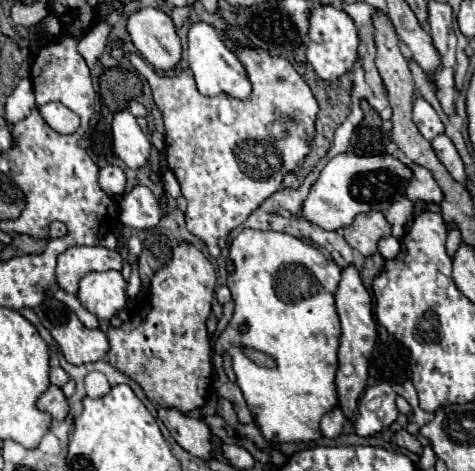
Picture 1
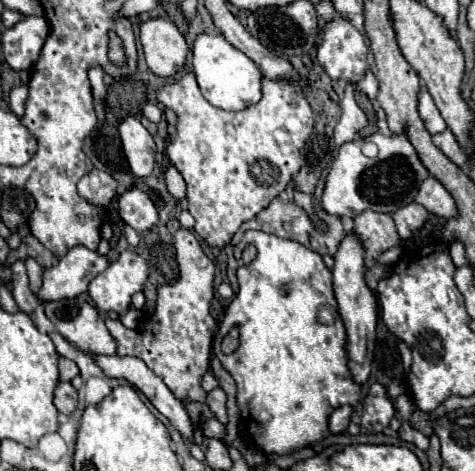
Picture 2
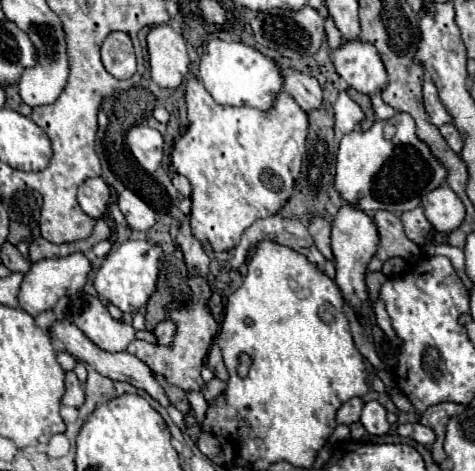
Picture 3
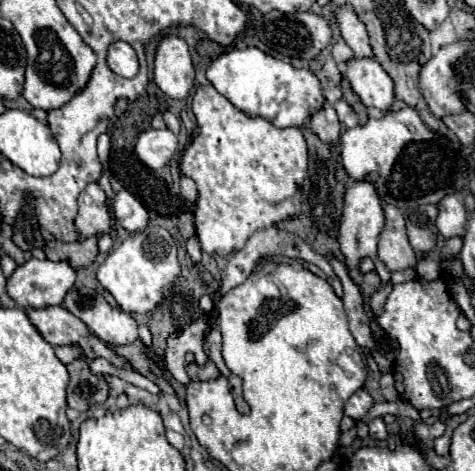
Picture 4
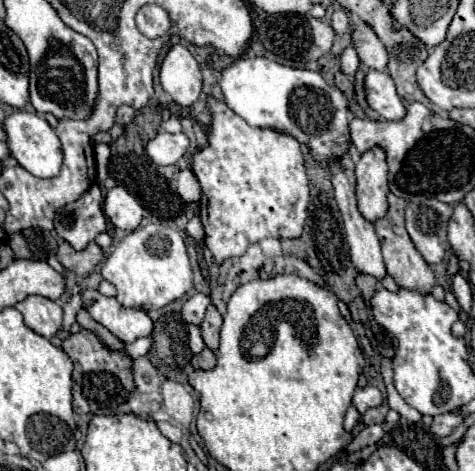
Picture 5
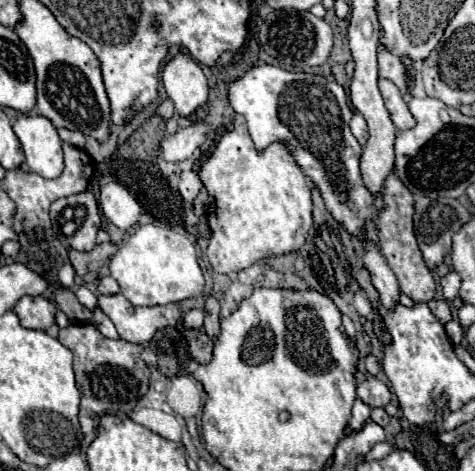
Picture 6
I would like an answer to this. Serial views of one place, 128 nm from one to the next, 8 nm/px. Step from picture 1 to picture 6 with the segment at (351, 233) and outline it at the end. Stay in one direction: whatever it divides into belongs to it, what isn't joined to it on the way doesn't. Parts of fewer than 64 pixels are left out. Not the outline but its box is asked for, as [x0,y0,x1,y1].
[380,170,434,302]

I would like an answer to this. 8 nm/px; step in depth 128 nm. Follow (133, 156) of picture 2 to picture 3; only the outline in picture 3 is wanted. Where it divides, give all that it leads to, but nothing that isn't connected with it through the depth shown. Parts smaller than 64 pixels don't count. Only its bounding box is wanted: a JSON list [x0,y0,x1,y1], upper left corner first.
[128,124,164,172]

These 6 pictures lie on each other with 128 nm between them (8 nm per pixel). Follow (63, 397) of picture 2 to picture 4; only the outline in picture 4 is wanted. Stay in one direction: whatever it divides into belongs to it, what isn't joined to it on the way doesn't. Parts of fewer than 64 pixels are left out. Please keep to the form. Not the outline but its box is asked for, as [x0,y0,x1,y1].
[68,360,108,412]

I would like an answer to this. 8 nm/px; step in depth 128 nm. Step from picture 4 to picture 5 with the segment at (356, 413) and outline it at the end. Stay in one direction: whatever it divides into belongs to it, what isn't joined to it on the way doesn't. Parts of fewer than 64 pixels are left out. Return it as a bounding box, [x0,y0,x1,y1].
[352,386,384,414]

